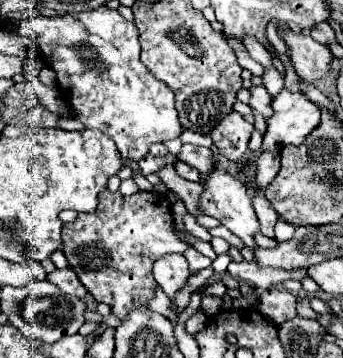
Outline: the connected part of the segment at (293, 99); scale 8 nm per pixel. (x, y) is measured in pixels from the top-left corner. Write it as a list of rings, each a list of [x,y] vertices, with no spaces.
[[[282,89],[270,103],[272,115],[266,119],[266,133],[260,151],[280,151],[286,145],[300,145],[308,131],[320,123],[320,109],[302,93]]]

